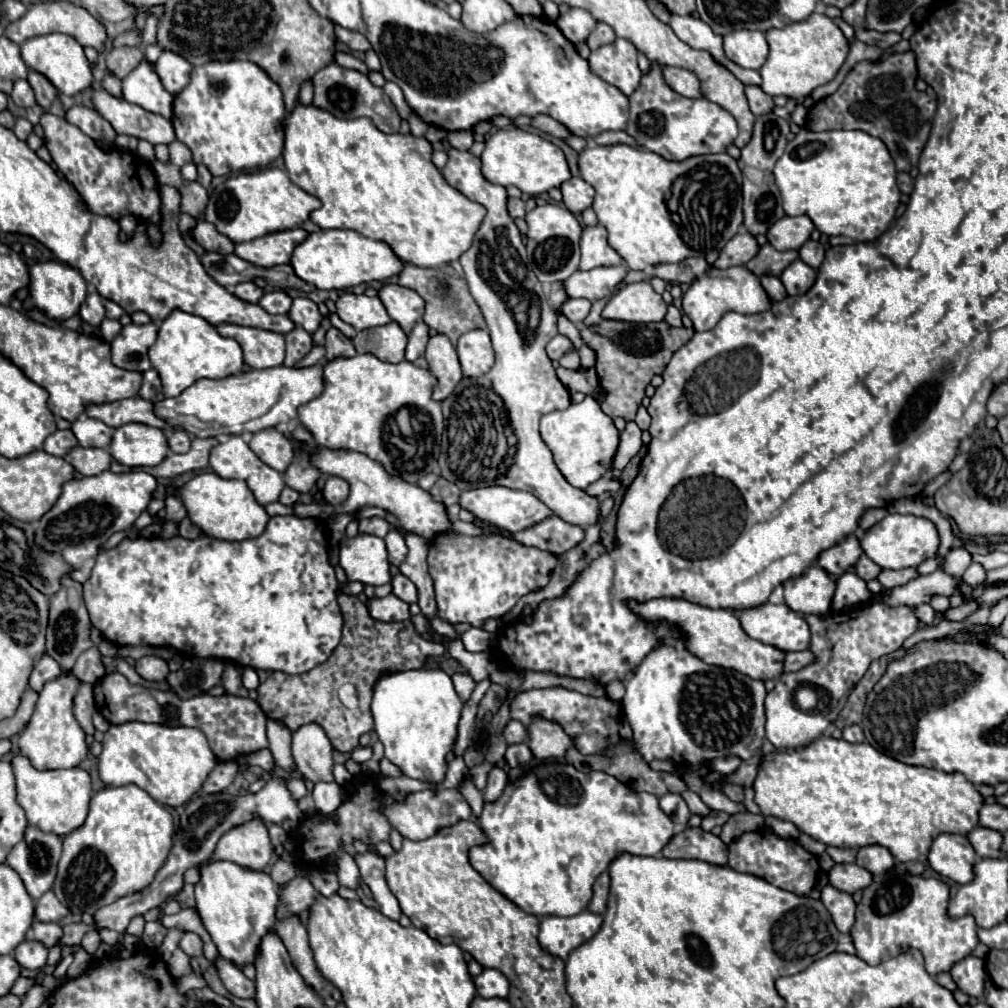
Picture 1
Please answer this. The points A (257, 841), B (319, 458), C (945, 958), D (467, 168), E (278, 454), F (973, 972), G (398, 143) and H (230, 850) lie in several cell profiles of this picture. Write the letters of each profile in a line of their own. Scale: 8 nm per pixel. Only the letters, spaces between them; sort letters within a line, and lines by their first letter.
A H
B
C
D
E
F
G

